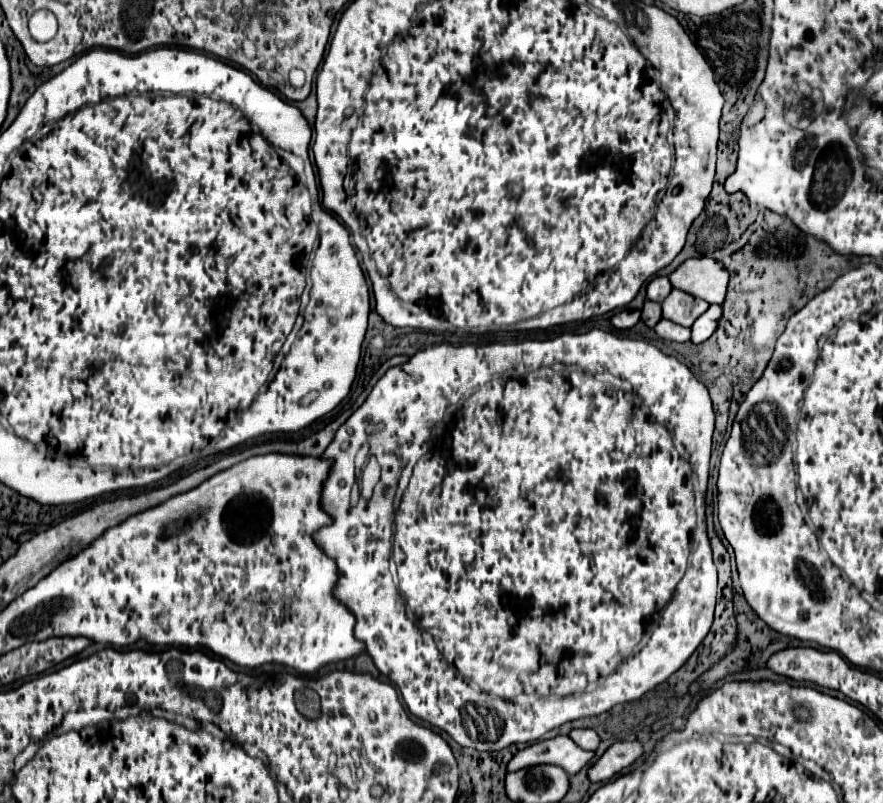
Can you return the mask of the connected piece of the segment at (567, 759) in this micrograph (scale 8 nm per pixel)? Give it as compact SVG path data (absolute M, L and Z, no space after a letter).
M555 736L551 740L541 740L537 744L531 744L523 750L519 750L511 762L509 762L509 772L517 772L527 766L535 764L559 764L567 770L567 774L577 774L583 770L595 752L587 752L579 748L569 736Z

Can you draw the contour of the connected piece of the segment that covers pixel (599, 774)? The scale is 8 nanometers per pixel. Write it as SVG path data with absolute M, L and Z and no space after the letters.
M615 742L591 768L589 780L603 782L619 774L623 768L629 768L637 758L641 758L645 748L639 742Z

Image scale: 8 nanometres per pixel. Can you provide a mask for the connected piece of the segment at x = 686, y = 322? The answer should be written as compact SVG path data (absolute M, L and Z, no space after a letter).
M675 288L663 300L661 306L663 306L663 318L681 326L693 326L693 322L709 308L709 304L701 298L695 298L695 308L693 308L693 296Z

